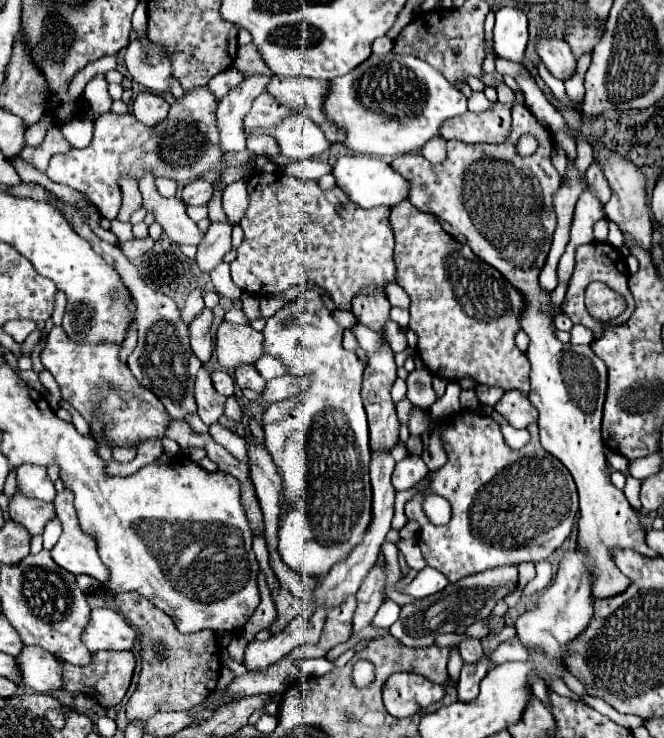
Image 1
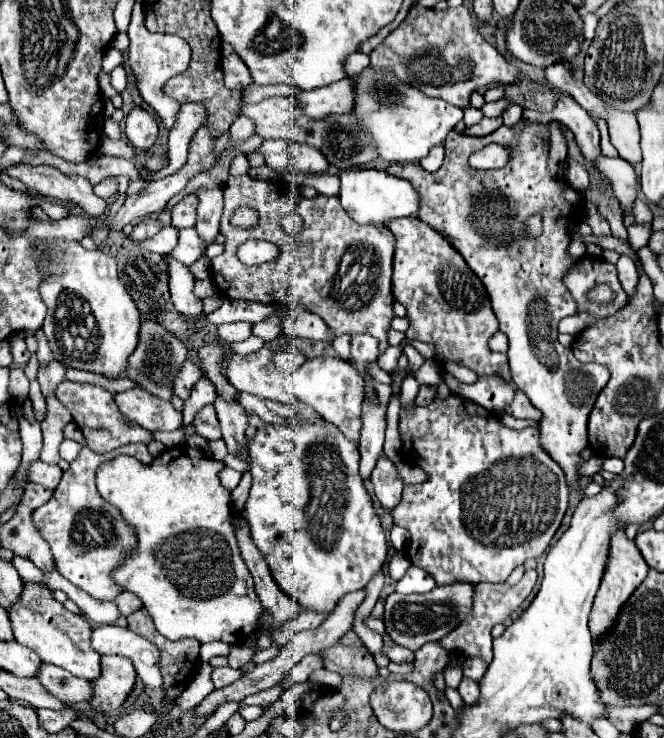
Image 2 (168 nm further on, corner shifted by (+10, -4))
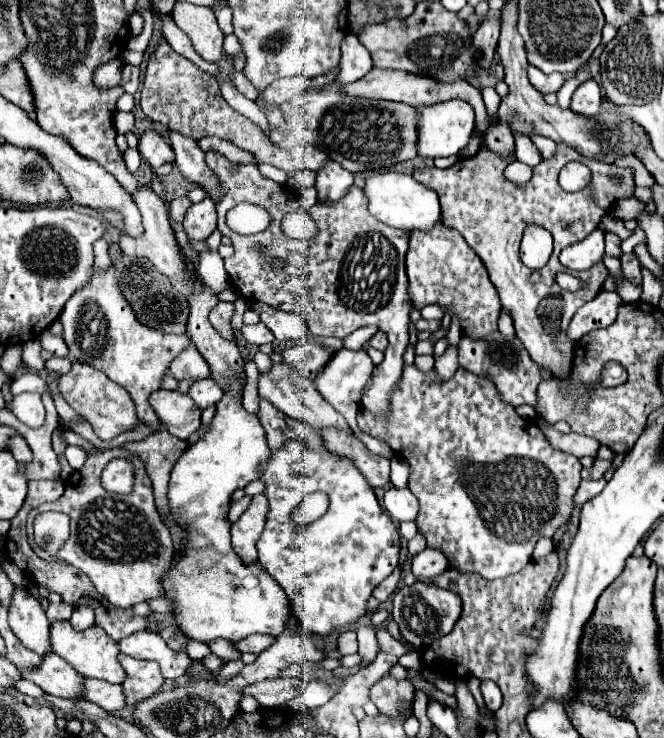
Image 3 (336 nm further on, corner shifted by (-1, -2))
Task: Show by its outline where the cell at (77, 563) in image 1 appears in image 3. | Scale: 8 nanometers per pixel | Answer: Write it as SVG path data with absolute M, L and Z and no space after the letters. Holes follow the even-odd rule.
M122 446L92 448L88 452L82 470L72 472L70 478L66 480L64 498L42 504L30 512L26 523L28 542L40 558L52 560L53 557L35 543L32 530L36 516L46 510L64 512L70 516L70 538L54 554L54 558L60 558L82 570L92 580L96 590L108 602L112 602L112 606L130 608L148 598L164 596L164 590L160 586L160 576L168 570L174 558L174 544L168 526L160 520L160 514L154 506L152 480L148 478L144 460L138 454L132 454ZM120 456L132 458L136 470L136 484L132 494L128 496L106 492L100 484L100 472L104 470L104 466L112 458Z

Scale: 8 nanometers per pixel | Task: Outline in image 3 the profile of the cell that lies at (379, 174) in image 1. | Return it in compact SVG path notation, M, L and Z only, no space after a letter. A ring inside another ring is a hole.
M378 172L366 178L364 196L368 198L368 212L394 228L400 230L430 230L436 222L440 222L440 204L434 190L422 186L408 174L400 172Z

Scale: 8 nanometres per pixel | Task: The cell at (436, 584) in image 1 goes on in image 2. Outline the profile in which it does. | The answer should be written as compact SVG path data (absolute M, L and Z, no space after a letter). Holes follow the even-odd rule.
M409 566L409 570L405 572L405 576L397 582L397 592L401 594L423 594L423 592L429 592L435 588L435 582L431 580L431 576L419 568L419 566Z

